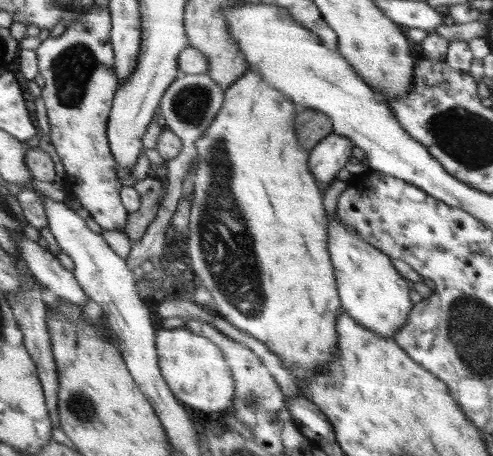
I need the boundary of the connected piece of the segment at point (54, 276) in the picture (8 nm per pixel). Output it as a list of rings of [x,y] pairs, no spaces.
[[[22,237],[17,242],[17,248],[20,250],[22,261],[28,265],[29,271],[40,285],[48,287],[54,294],[74,304],[86,304],[87,294],[76,280],[75,273],[63,268],[54,255],[27,237]]]

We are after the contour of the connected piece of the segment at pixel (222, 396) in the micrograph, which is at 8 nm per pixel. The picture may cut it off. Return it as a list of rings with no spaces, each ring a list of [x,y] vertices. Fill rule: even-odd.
[[[160,328],[156,333],[159,367],[174,396],[192,413],[229,411],[235,396],[235,379],[222,349],[208,337],[186,330]]]

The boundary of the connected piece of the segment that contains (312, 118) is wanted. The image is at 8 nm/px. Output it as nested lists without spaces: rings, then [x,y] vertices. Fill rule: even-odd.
[[[313,108],[299,110],[296,125],[299,141],[309,152],[334,132],[332,118]]]

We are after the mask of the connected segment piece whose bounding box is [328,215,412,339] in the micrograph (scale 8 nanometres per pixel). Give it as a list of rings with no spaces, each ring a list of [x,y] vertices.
[[[337,215],[332,221],[328,219],[328,232],[331,264],[335,268],[335,279],[338,281],[340,300],[343,300],[345,312],[365,328],[392,339],[407,323],[408,314],[412,310],[408,280],[396,272],[386,253],[382,254],[381,249],[364,241],[351,224],[344,224]]]

